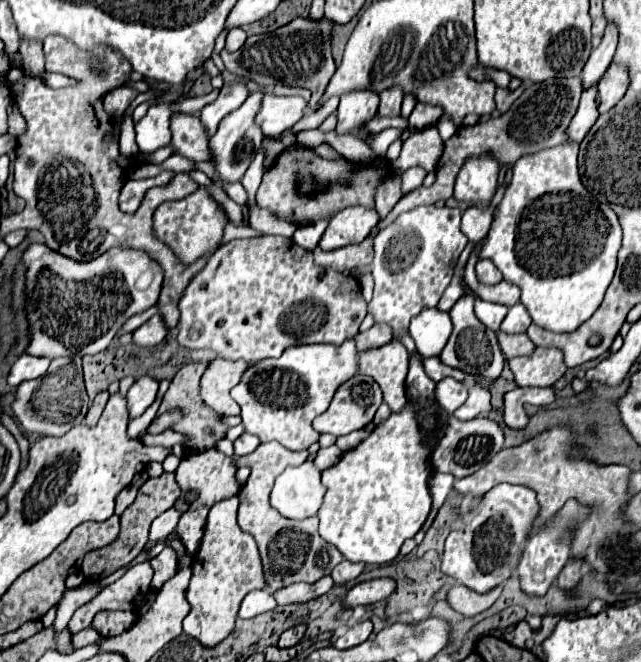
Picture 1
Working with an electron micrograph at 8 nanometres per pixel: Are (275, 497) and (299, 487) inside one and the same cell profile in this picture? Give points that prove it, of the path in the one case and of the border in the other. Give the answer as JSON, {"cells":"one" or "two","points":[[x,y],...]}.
{"cells":"one","points":[[288,484]]}

